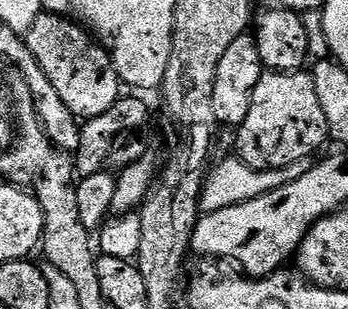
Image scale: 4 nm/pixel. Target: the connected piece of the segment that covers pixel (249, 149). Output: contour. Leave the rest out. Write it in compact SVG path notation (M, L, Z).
M274 70L262 75L250 100L250 112L235 134L235 153L255 170L280 170L303 157L313 157L315 150L323 142L327 143L329 137L326 116L322 104L318 104L318 91L311 73Z

